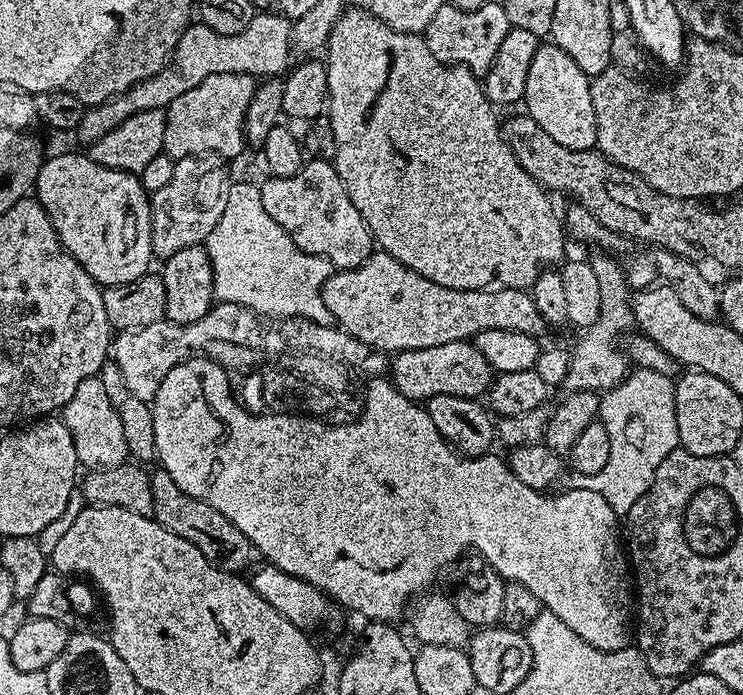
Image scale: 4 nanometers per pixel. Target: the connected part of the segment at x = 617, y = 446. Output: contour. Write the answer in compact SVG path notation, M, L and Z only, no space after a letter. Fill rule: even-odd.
M645 368L629 371L616 387L607 389L600 402L598 419L610 433L610 458L606 458L606 466L602 466L598 474L569 475L567 487L594 490L602 494L618 514L627 514L634 502L650 490L650 482L654 482L658 466L662 466L671 452L677 451L680 439L674 410L675 393L672 376L663 376Z

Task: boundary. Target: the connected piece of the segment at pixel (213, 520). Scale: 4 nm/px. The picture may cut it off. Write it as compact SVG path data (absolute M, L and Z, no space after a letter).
M153 471L151 477L150 494L154 496L151 517L163 528L170 530L170 534L186 538L186 542L198 546L198 550L202 550L202 554L206 554L206 558L214 566L227 572L244 574L261 563L258 546L254 546L254 542L250 542L250 538L246 538L246 534L242 534L242 530L238 530L238 526L234 526L234 522L230 522L226 514L221 514L220 511L214 510L214 506L186 494L186 490L182 490L178 482L174 482L166 471Z

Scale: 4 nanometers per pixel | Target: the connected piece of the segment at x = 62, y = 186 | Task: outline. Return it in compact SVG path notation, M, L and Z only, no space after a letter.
M64 152L61 156L49 155L45 159L43 166L38 170L38 178L34 185L34 196L48 212L50 222L54 226L54 230L58 234L62 246L96 279L97 284L107 286L110 284L121 284L122 282L134 282L134 278L142 278L143 276L149 275L151 268L148 267L154 264L152 247L150 246L150 214L152 213L152 202L150 194L142 186L139 175L102 166L98 162L94 162L91 155L88 154L79 156L76 152Z

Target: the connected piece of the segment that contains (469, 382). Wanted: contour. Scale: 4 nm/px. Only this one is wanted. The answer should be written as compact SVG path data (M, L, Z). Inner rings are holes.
M472 340L442 342L442 346L426 346L418 350L395 353L390 360L390 379L406 398L426 402L434 395L457 395L460 398L483 397L494 383L494 369L482 358Z

